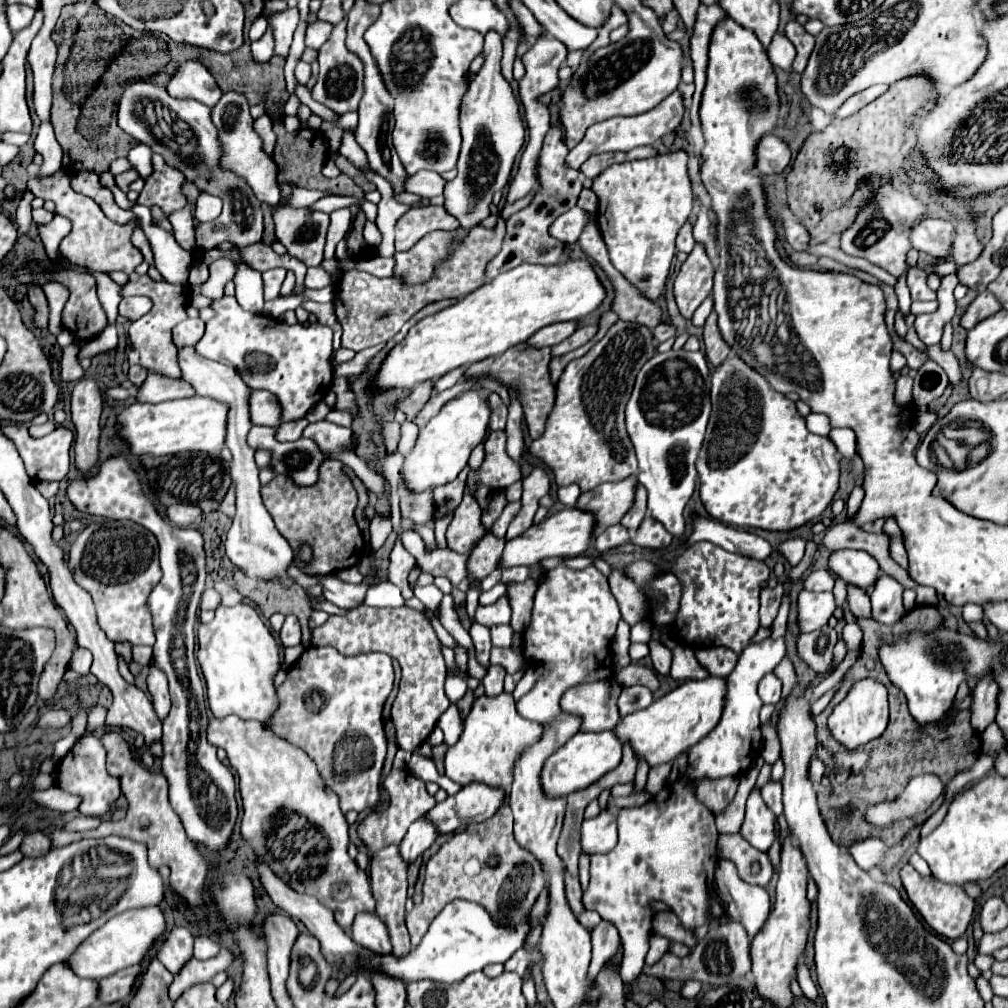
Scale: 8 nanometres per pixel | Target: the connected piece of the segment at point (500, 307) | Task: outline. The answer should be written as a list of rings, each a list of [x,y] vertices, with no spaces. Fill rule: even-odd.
[[[569,259],[557,265],[519,265],[475,289],[451,307],[421,319],[407,337],[391,349],[373,387],[377,391],[393,387],[413,389],[415,385],[427,379],[439,379],[457,367],[497,357],[509,347],[527,341],[545,325],[589,315],[603,299],[605,287],[587,259]]]

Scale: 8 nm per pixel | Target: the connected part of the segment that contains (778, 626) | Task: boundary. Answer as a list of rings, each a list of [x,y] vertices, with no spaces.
[[[785,594],[782,598],[777,617],[775,618],[773,625],[771,625],[771,639],[777,639],[785,635],[790,604],[789,595]]]

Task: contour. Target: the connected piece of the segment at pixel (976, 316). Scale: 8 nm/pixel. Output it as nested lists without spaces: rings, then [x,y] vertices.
[[[983,291],[983,293],[979,293],[977,299],[967,307],[967,311],[965,311],[965,315],[961,317],[961,323],[959,323],[959,325],[961,325],[963,329],[971,329],[971,327],[975,327],[979,321],[983,321],[985,317],[997,313],[999,309],[1001,309],[1001,305],[999,305],[999,301],[995,299],[995,295],[989,293],[989,291]]]

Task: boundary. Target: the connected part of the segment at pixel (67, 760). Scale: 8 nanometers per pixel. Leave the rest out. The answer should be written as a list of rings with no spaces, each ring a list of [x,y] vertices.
[[[91,735],[91,737],[83,737],[75,743],[75,747],[67,753],[67,757],[63,757],[63,761],[59,763],[61,769],[61,781],[59,787],[67,793],[73,795],[81,795],[83,797],[83,805],[79,807],[79,811],[83,815],[93,815],[93,817],[103,817],[111,811],[111,805],[117,801],[117,797],[121,795],[119,789],[119,779],[111,777],[105,769],[105,747],[99,741],[99,737]]]

